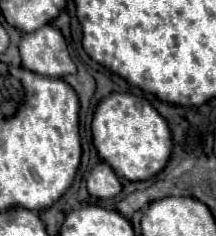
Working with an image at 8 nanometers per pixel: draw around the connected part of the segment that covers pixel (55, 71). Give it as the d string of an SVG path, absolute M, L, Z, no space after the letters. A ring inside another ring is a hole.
M46 24L36 32L24 34L20 42L22 66L42 76L62 78L76 74L76 66L68 54L62 32L54 24Z

